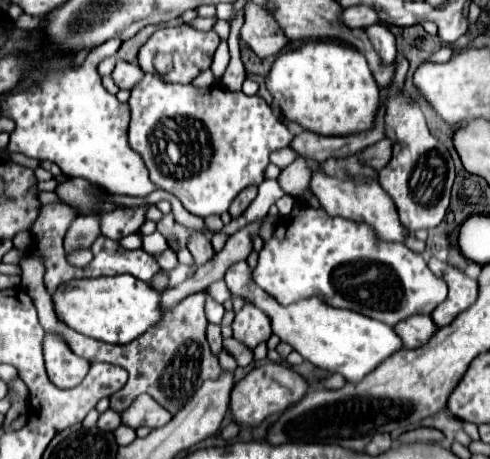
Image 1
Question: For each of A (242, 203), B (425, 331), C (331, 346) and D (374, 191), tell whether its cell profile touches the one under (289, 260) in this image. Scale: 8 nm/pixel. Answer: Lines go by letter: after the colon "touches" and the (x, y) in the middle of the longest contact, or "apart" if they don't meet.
A: apart
B: touches (410, 317)
C: touches (319, 299)
D: touches (359, 223)

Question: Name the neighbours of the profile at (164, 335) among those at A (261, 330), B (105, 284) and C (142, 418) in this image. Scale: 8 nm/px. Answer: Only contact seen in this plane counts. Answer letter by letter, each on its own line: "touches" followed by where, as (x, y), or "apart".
A: apart
B: touches (100, 339)
C: touches (153, 399)

